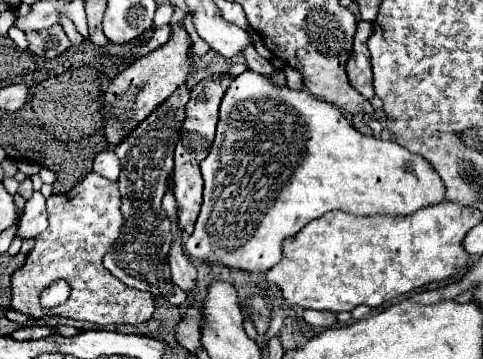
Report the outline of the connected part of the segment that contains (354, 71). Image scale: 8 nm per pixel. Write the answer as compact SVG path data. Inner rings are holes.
M359 21L355 41L353 41L353 53L347 59L347 77L349 83L365 97L371 99L373 93L373 73L371 73L371 57L367 49L367 39L373 33L373 25L367 21Z

